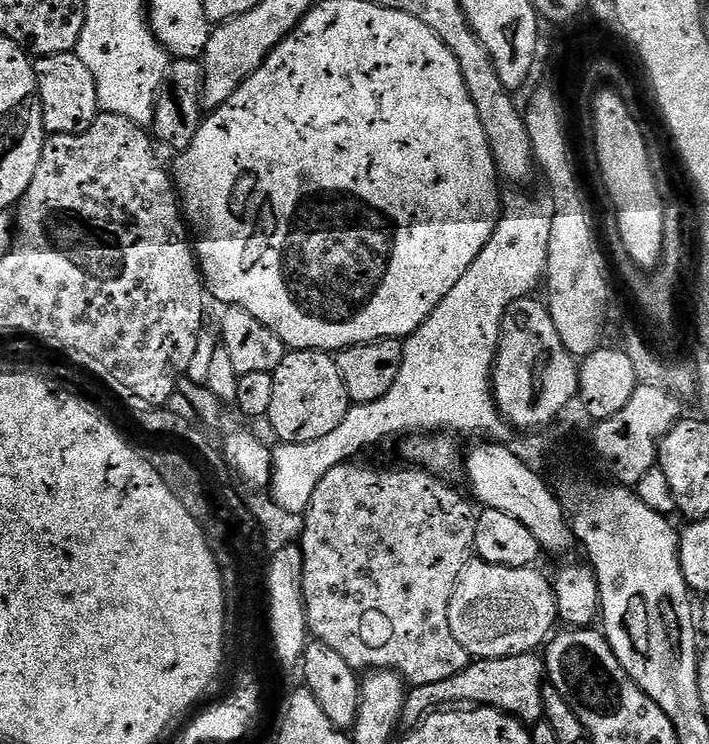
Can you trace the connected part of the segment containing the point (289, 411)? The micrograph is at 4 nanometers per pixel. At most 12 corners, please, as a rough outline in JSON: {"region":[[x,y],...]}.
{"region":[[289,351],[266,417],[281,444],[314,442],[346,418],[327,352]]}

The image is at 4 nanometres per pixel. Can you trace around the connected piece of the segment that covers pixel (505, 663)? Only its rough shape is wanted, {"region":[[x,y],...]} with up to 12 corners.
{"region":[[535,653],[469,662],[412,688],[402,720],[485,704],[531,726],[544,717],[546,669]]}

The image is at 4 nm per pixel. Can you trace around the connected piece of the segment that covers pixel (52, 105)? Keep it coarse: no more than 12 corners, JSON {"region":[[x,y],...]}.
{"region":[[75,51],[35,61],[45,133],[90,130],[102,109]]}

